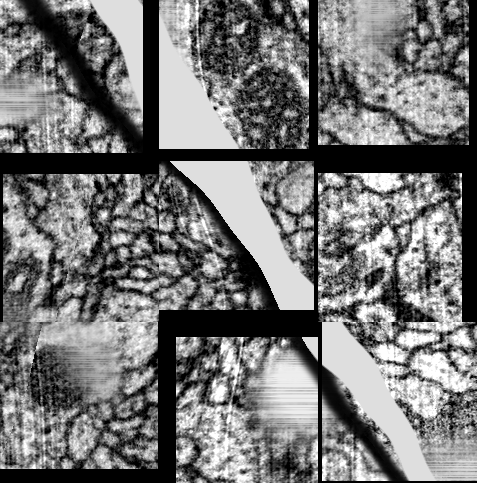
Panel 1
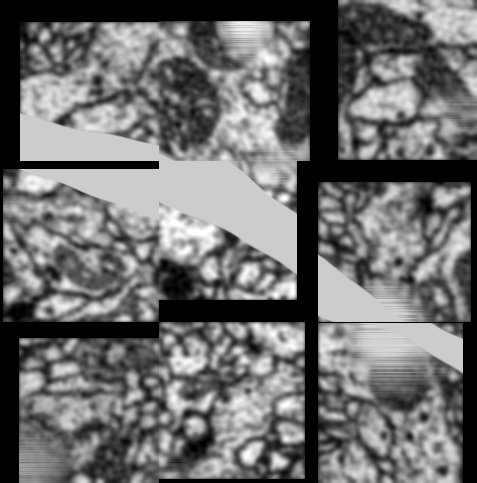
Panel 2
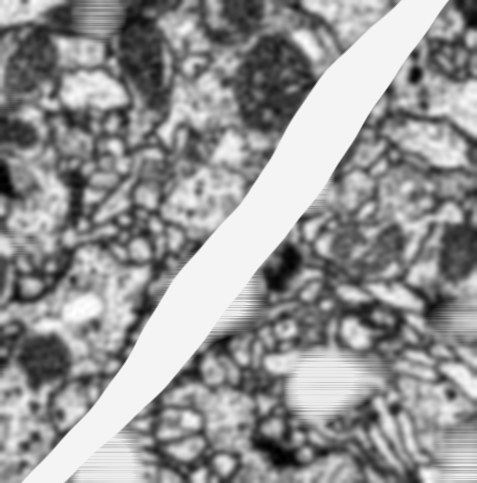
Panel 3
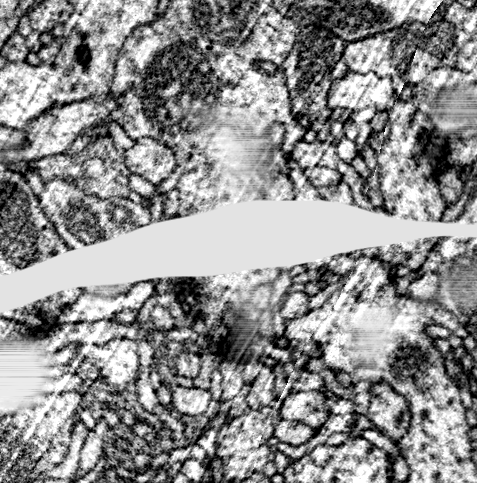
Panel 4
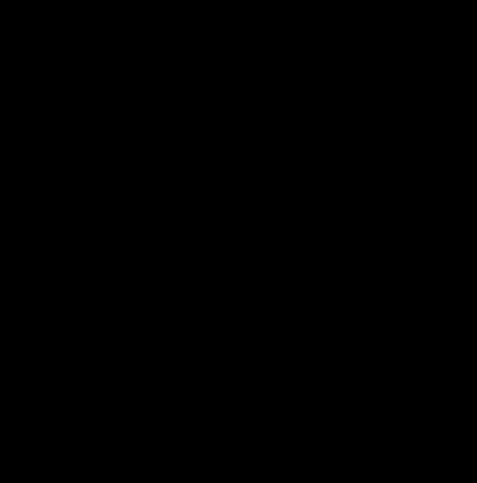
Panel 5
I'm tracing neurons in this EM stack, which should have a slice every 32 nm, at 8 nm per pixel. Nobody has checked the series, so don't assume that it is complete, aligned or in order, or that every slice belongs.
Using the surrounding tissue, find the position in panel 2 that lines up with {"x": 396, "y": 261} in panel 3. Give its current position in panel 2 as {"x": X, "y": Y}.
{"x": 59, "y": 273}

